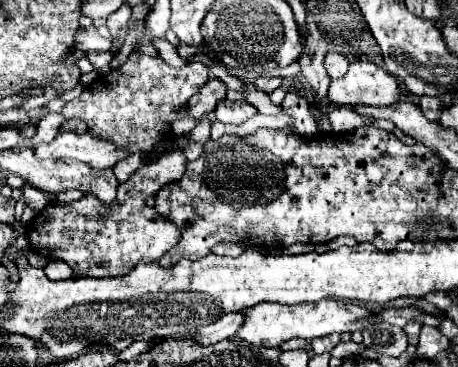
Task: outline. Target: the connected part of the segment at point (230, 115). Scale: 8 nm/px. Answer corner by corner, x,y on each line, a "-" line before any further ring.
220,100
214,114
220,122
224,124
242,124
248,118
252,118
258,110
248,104
248,102
230,102
230,100

